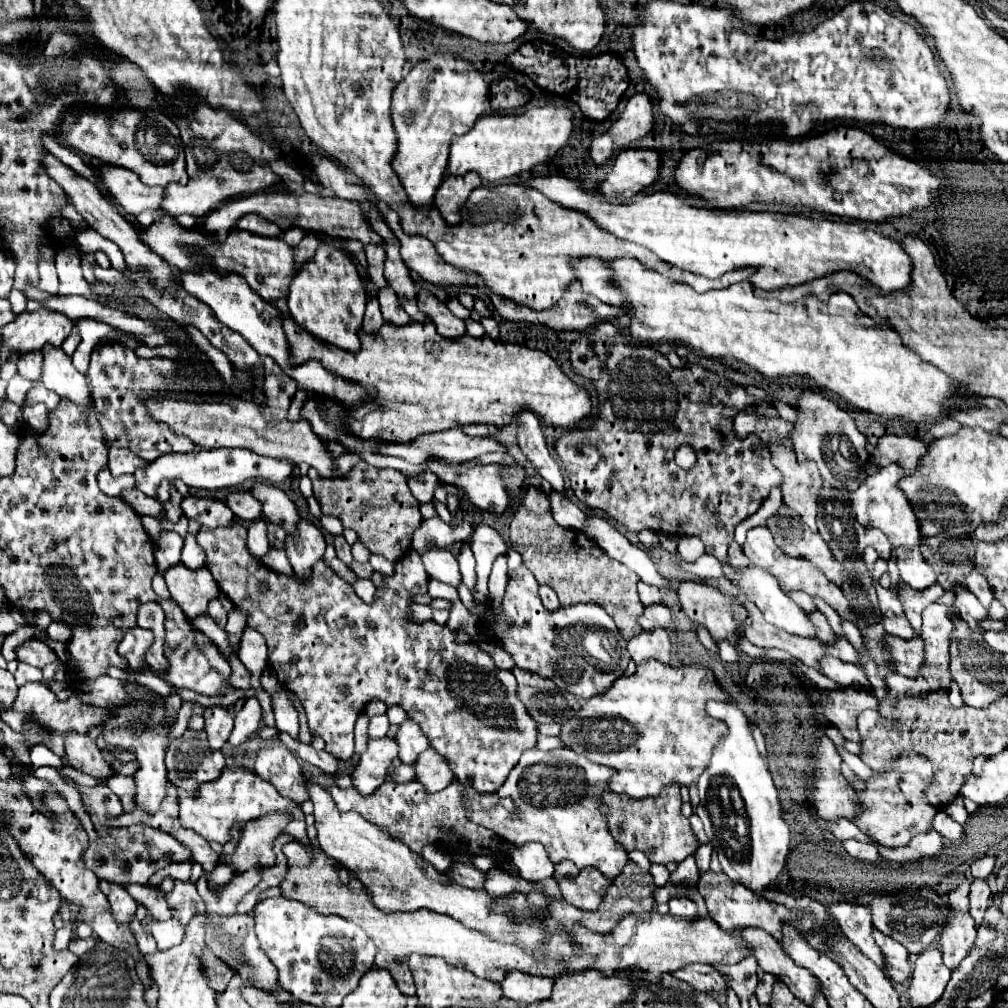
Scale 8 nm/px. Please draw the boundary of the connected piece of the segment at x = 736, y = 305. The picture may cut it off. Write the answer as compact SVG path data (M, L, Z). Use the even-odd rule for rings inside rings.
M579 256L571 262L571 266L575 270L575 278L581 282L587 294L597 296L603 304L609 306L633 306L633 318L629 328L635 340L679 342L689 344L693 350L705 356L733 356L767 378L781 378L793 374L809 376L819 386L825 386L829 392L843 396L849 404L861 410L867 410L887 420L905 418L917 426L931 426L939 422L941 414L947 408L945 402L957 396L955 382L947 374L923 362L911 348L907 348L901 342L901 336L893 328L877 324L873 318L859 312L855 300L841 290L831 294L829 302L821 302L815 296L807 296L799 302L785 304L779 300L757 298L749 282L739 282L723 290L697 294L691 286L673 282L663 274L645 268L635 256L615 258L607 264L599 256Z

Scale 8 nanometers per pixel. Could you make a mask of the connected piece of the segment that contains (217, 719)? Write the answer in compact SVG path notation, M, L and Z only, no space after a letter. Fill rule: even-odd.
M211 706L211 708L205 708L203 718L205 718L205 728L203 728L203 730L205 730L205 734L207 734L209 748L211 748L211 750L221 750L223 744L227 742L229 734L231 734L233 716L229 714L227 708Z

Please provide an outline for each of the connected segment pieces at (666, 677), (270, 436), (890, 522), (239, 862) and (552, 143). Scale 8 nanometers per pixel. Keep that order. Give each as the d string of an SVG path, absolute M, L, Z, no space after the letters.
M647 660L637 666L635 674L631 674L629 678L617 678L613 686L601 696L593 696L581 704L579 712L573 716L575 724L571 724L571 730L567 724L567 734L561 734L563 746L569 746L573 752L587 756L595 764L613 768L615 776L611 778L609 788L617 794L625 792L631 798L645 798L659 794L659 790L671 782L691 786L707 768L715 742L719 742L719 738L727 734L727 726L723 726L723 722L715 722L703 710L709 700L733 702L729 692L717 686L711 670L701 666L673 668L659 660Z
M147 390L143 394L143 404L149 406L149 414L153 416L155 422L163 422L175 432L177 436L187 436L195 446L203 450L211 448L247 448L259 456L269 456L269 458L283 458L295 464L307 462L313 466L321 476L331 478L335 464L329 458L327 450L323 450L323 444L319 436L311 430L307 420L299 422L277 422L269 424L259 412L259 406L251 400L243 398L231 398L227 402L187 402L187 400L171 400L163 398L155 390Z
M891 464L891 466L885 466L885 468L879 468L875 474L867 476L857 490L849 492L847 498L851 502L851 508L857 516L857 522L861 526L873 526L873 528L879 528L891 542L893 548L897 546L905 546L905 548L911 548L911 546L919 546L921 544L921 534L919 534L919 526L917 526L917 518L911 510L911 504L907 502L905 494L897 488L897 482L905 476L903 468L897 466L897 464Z
M265 814L263 818L247 822L237 850L228 856L222 855L218 865L226 865L237 874L253 866L273 866L275 854L271 844L283 832L283 826L287 826L287 814Z
M563 106L529 108L521 116L499 115L483 116L465 136L453 138L447 164L449 174L463 176L475 170L485 182L511 178L553 158L567 144L573 132L573 112Z

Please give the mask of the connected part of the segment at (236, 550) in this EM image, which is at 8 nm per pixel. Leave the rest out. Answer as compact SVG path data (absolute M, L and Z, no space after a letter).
M235 524L231 530L201 528L197 542L207 554L205 566L217 580L221 592L229 596L237 608L247 612L249 628L267 636L269 666L273 674L277 674L281 686L299 698L311 734L321 736L325 740L325 750L339 760L349 760L355 754L355 720L371 700L381 700L387 706L401 706L407 716L421 726L433 750L447 760L453 776L461 784L483 794L491 794L503 786L519 756L535 746L537 722L527 714L525 706L517 698L517 680L509 670L497 670L493 666L493 658L473 642L457 644L457 632L447 626L431 620L423 624L407 620L411 596L417 594L417 590L423 590L421 584L429 582L429 574L423 568L419 552L409 550L403 560L395 562L395 574L383 578L383 586L377 588L375 600L369 606L353 592L351 584L339 578L323 560L313 566L311 580L307 582L297 576L281 576L257 560L251 560L247 566L247 548L245 540L241 540L241 524Z

